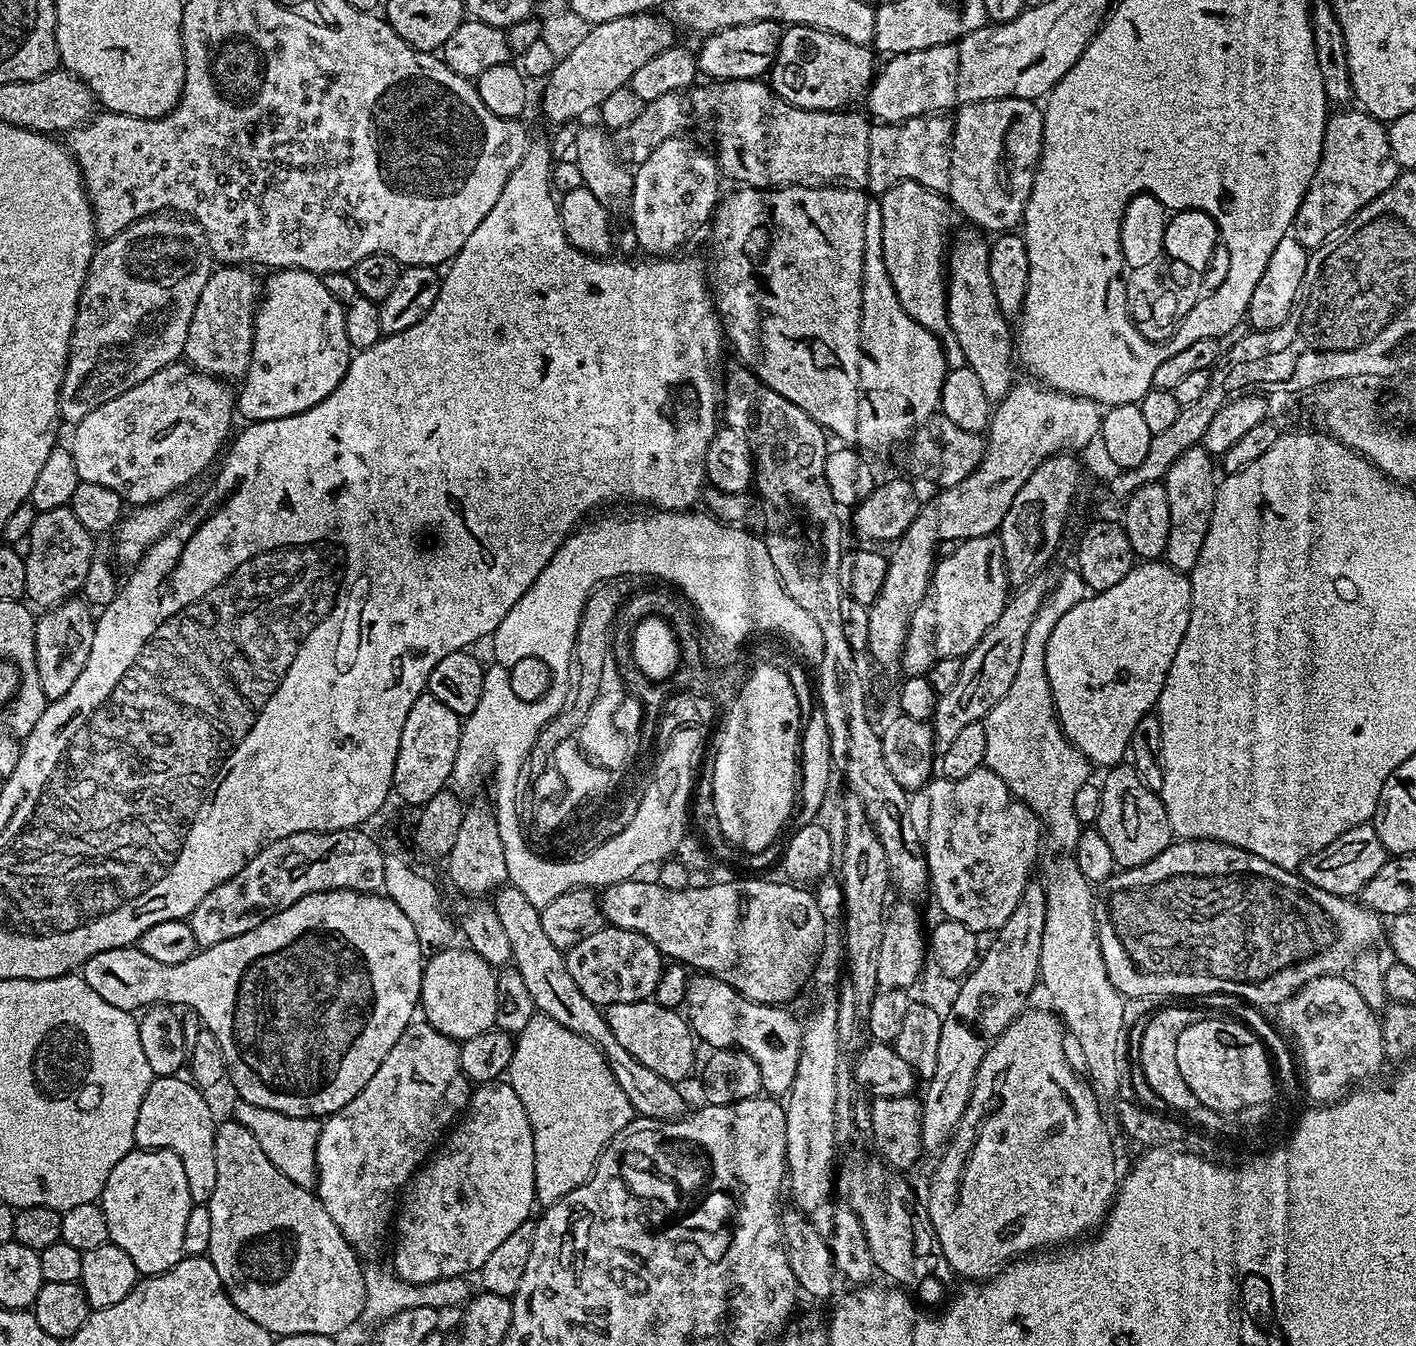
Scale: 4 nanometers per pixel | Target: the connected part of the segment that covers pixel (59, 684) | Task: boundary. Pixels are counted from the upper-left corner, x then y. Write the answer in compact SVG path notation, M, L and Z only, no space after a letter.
M80 598L64 600L36 616L34 658L38 664L38 678L42 682L45 701L62 698L62 694L66 694L66 690L74 686L78 674L82 674L82 666L86 666L86 658L90 658L95 629L93 609Z

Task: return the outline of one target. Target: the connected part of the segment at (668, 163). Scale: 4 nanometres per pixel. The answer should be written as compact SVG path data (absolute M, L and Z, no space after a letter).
M681 134L671 136L662 146L658 146L641 164L635 165L633 175L633 190L630 197L632 204L632 227L630 232L635 236L635 247L640 247L641 253L652 258L667 258L679 253L680 248L700 227L711 221L717 204L722 199L720 180L722 173L716 163L716 157L700 144L691 140L691 135Z

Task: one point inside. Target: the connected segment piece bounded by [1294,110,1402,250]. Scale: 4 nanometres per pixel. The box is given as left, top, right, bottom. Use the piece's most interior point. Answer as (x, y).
(1356, 164)

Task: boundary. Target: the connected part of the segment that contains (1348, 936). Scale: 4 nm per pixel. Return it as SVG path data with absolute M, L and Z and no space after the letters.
M1177 839L1175 842L1169 844L1166 850L1162 850L1162 854L1158 854L1158 858L1150 858L1150 862L1146 862L1137 868L1125 868L1117 871L1115 874L1108 877L1106 881L1106 889L1108 888L1108 925L1103 925L1100 933L1100 945L1102 946L1102 954L1106 962L1106 972L1110 974L1110 982L1114 987L1120 991L1120 995L1125 998L1131 996L1212 996L1215 992L1225 992L1228 996L1241 996L1244 1002L1252 1006L1265 1006L1264 1004L1272 1004L1272 1006L1279 1006L1283 1000L1290 998L1302 986L1306 986L1306 982L1310 982L1319 976L1339 976L1347 973L1351 969L1352 963L1360 957L1361 952L1371 949L1372 943L1380 936L1381 917L1375 912L1371 912L1369 908L1365 908L1363 904L1357 902L1355 899L1347 896L1335 896L1326 890L1318 890L1318 886L1314 886L1310 882L1302 879L1299 871L1291 868L1283 868L1274 862L1266 862L1266 858L1258 858L1258 854L1250 854L1246 850L1242 850L1238 846L1230 846L1223 844L1217 840L1182 840Z

